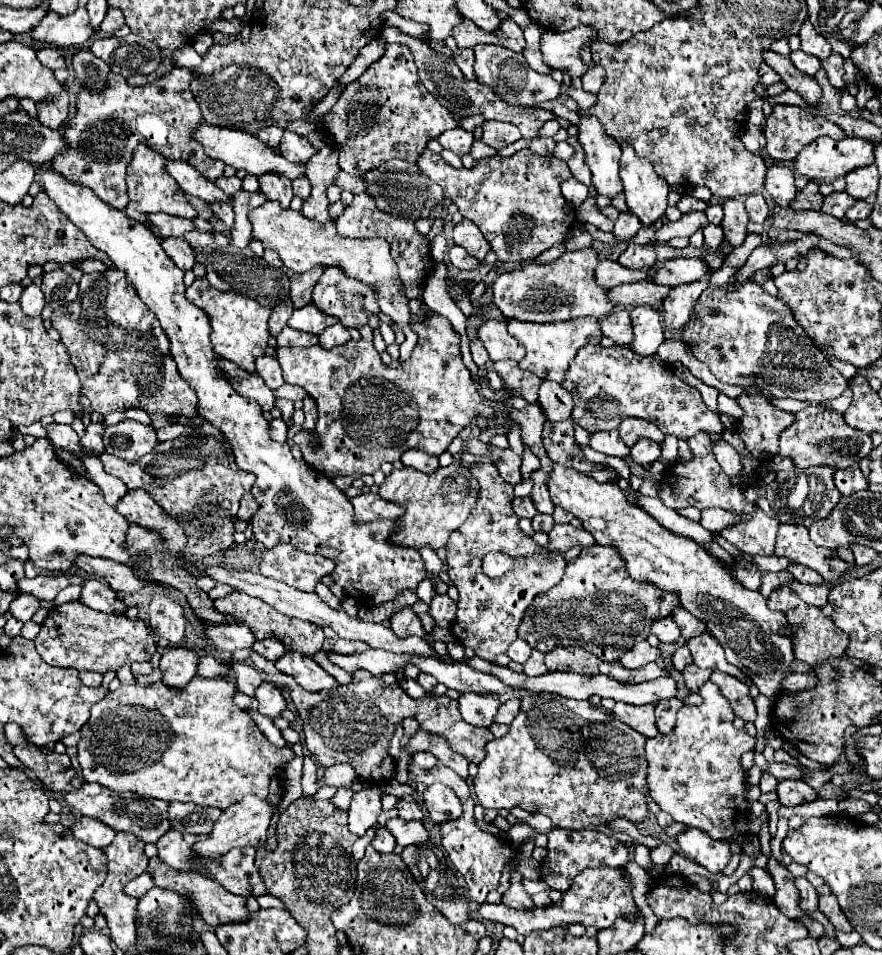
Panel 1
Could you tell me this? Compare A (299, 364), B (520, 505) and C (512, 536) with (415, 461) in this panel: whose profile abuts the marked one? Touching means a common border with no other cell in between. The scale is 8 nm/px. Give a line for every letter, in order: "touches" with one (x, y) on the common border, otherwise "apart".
A: touches (419, 450)
B: apart
C: apart

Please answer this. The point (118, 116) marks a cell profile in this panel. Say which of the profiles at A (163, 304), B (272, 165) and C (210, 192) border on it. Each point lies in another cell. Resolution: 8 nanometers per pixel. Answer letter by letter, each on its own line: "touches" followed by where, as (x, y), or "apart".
A: touches (86, 187)
B: touches (202, 146)
C: touches (192, 167)

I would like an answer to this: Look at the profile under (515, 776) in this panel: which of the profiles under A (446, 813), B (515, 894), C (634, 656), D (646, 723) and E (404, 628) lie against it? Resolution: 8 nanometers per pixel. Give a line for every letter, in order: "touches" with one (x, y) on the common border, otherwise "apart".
A: apart
B: apart
C: apart
D: touches (627, 725)
E: apart

